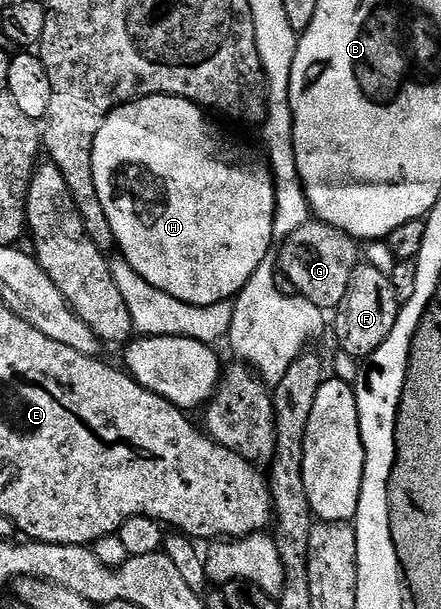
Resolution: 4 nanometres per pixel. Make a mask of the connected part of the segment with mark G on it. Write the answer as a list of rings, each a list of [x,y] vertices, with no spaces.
[[[309,218],[294,234],[290,234],[279,245],[278,272],[293,284],[299,295],[305,296],[314,306],[325,310],[339,309],[342,298],[350,286],[354,270],[362,263],[362,248],[352,236],[347,236],[329,224]]]

